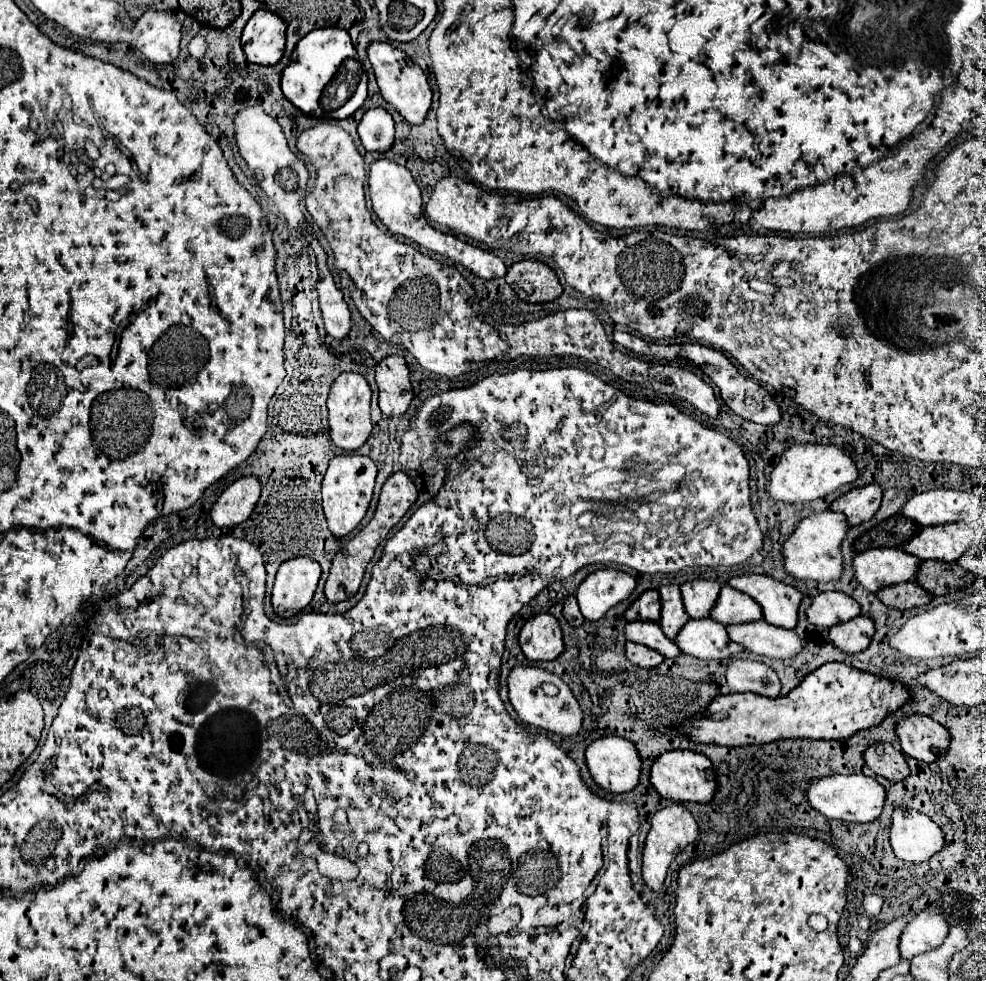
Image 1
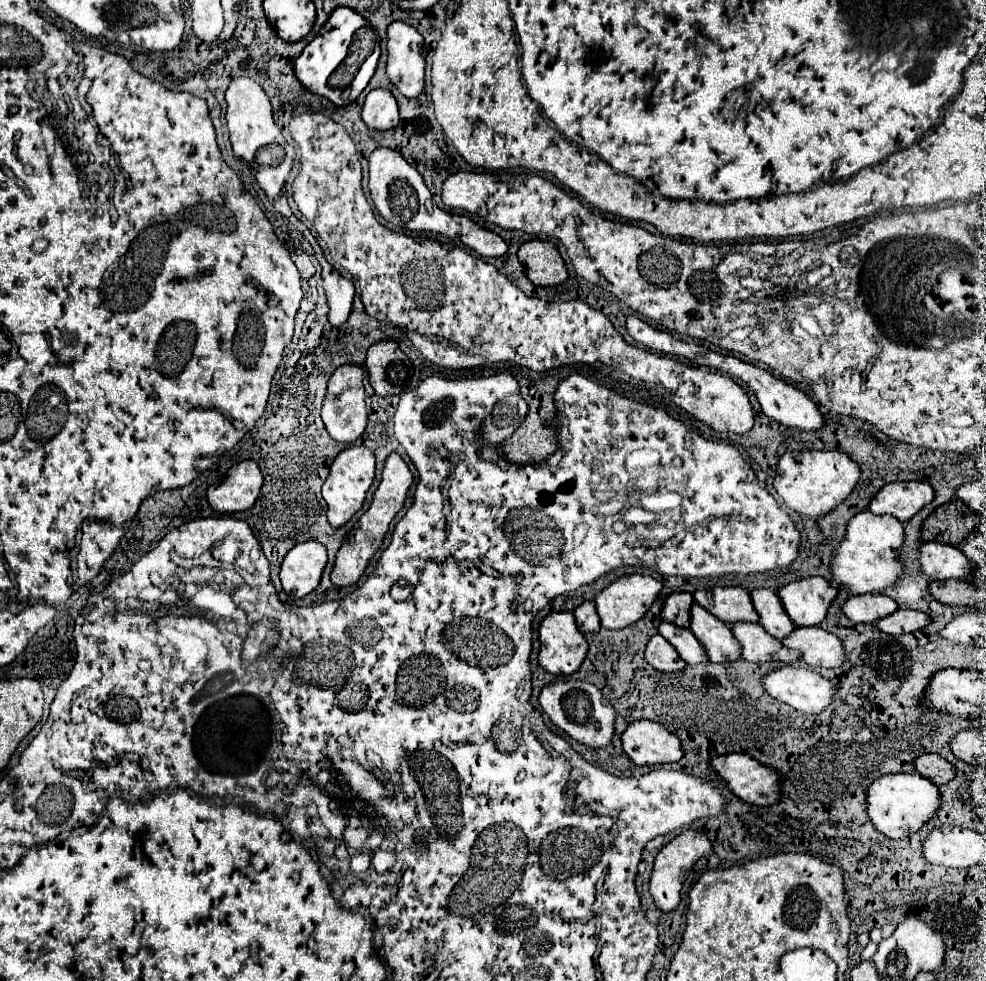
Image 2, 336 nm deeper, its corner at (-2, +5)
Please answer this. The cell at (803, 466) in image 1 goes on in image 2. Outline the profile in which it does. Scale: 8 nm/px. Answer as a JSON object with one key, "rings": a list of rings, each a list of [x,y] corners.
{"rings":[[[793,451],[779,459],[773,487],[789,509],[803,517],[821,517],[847,499],[859,477],[859,465],[841,451]]]}

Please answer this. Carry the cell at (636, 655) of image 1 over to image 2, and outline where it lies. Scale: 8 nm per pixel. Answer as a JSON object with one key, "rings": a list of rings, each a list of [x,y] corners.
{"rings":[[[659,633],[653,635],[647,643],[647,649],[645,649],[645,661],[649,665],[653,665],[655,669],[659,671],[665,671],[665,673],[671,673],[671,671],[681,671],[685,669],[685,661],[679,657],[679,653],[675,651],[675,647],[665,641]]]}

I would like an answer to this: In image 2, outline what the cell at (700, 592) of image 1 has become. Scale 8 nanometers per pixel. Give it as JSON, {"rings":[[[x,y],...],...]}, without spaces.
{"rings":[[[715,587],[715,589],[703,589],[697,591],[695,603],[699,603],[703,609],[713,613],[717,619],[721,619],[727,625],[733,625],[737,621],[759,621],[759,615],[753,609],[751,595],[743,587]]]}

